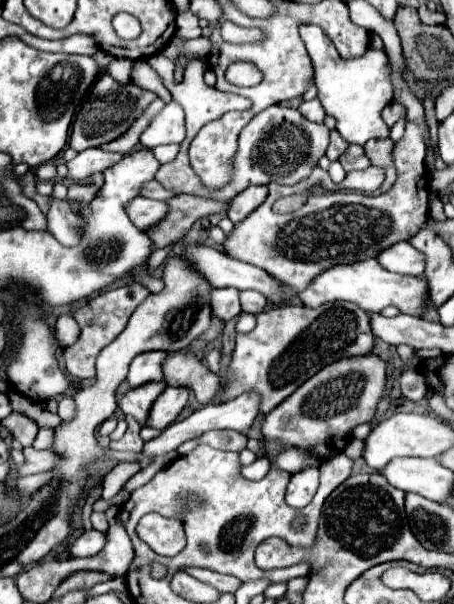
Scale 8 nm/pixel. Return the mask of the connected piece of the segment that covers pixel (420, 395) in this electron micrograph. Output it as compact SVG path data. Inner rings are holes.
M410 367L410 369L406 369L404 373L402 373L402 377L400 377L400 389L402 389L402 393L404 393L404 397L408 397L410 401L420 401L420 399L424 399L426 397L426 387L428 383L426 383L426 377L422 375L422 371L418 371L418 369L414 369L414 367Z

